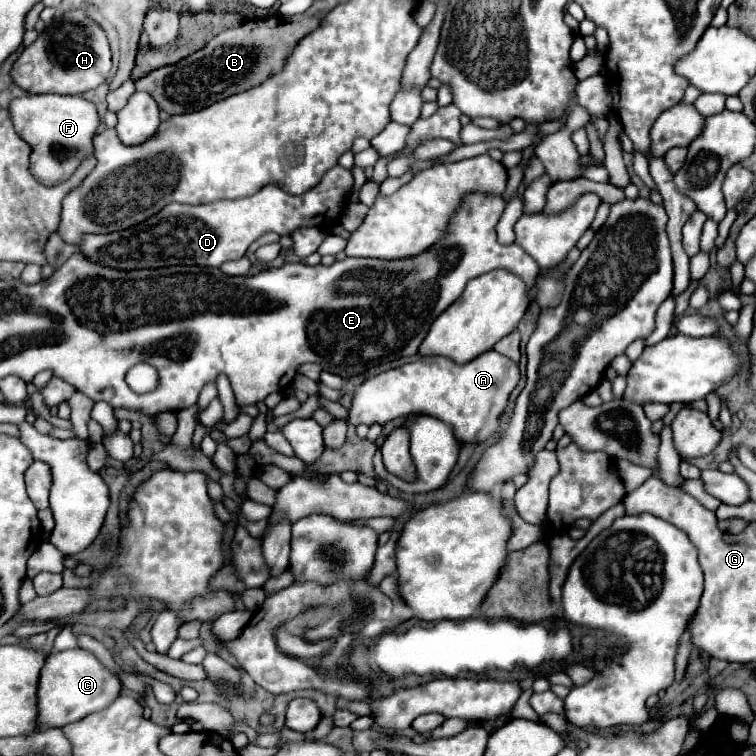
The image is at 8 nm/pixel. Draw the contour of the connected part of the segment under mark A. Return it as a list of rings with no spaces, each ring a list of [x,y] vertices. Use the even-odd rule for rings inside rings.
[[[488,350],[468,364],[456,364],[442,356],[424,356],[416,362],[380,372],[366,382],[362,382],[352,396],[352,406],[348,410],[348,422],[358,424],[380,424],[382,428],[398,418],[414,412],[424,412],[428,416],[440,418],[450,424],[454,436],[460,444],[484,442],[498,432],[500,416],[508,404],[510,392],[520,380],[518,364],[504,358],[496,350]],[[356,416],[376,416],[376,418],[356,418]]]

